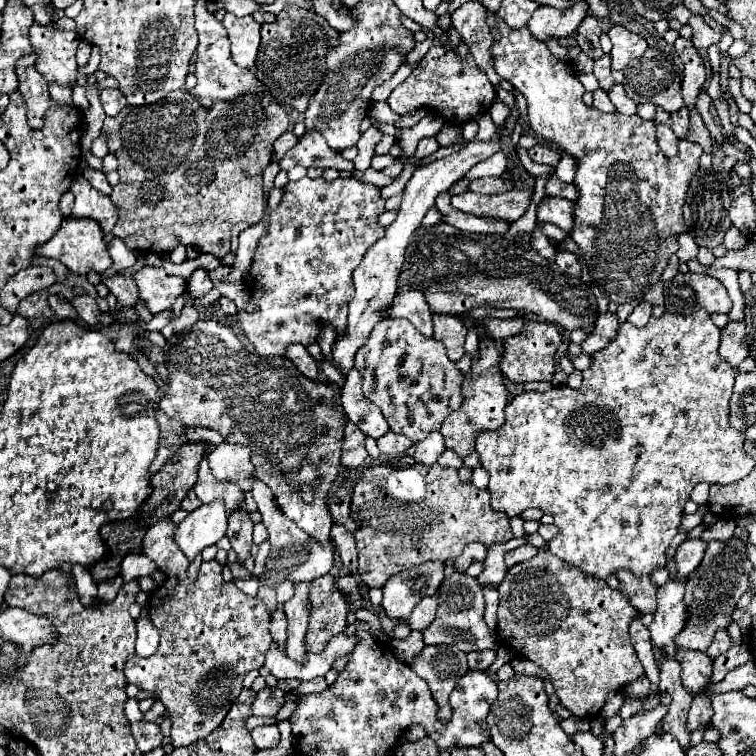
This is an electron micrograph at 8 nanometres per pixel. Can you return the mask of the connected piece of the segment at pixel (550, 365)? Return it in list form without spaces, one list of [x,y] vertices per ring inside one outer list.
[[[520,317],[524,321],[522,333],[508,337],[502,341],[502,357],[500,357],[500,371],[512,383],[526,383],[526,381],[552,381],[554,375],[554,357],[562,343],[562,335],[554,323],[544,323],[528,317]]]

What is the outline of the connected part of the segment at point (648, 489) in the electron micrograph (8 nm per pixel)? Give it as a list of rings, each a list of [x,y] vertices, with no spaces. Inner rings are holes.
[[[706,309],[696,311],[692,315],[664,313],[658,319],[652,317],[644,329],[638,329],[630,323],[620,323],[618,335],[614,337],[614,341],[610,341],[604,349],[596,351],[592,367],[582,371],[584,379],[582,379],[580,389],[560,385],[544,393],[530,391],[530,393],[522,393],[514,397],[506,405],[506,423],[498,431],[480,433],[476,439],[476,453],[480,457],[480,465],[490,475],[488,491],[492,495],[492,509],[502,511],[510,517],[520,515],[520,511],[528,507],[538,507],[542,509],[542,513],[550,513],[560,533],[548,543],[548,551],[552,551],[566,563],[574,565],[578,571],[588,573],[590,577],[598,577],[606,581],[620,569],[626,569],[634,575],[642,575],[642,573],[652,573],[660,565],[666,565],[666,547],[678,533],[684,503],[690,499],[694,485],[700,481],[706,481],[710,485],[712,483],[724,483],[724,485],[734,483],[746,477],[754,467],[752,457],[748,457],[742,449],[744,445],[742,433],[732,429],[728,423],[728,403],[730,403],[736,371],[718,355],[718,341],[720,341],[720,329],[712,323]]]

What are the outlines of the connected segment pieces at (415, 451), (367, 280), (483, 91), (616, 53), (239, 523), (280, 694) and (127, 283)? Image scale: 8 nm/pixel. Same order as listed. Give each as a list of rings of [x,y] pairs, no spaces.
[[[434,431],[434,433],[430,433],[426,439],[422,439],[422,441],[414,443],[406,453],[408,453],[408,455],[412,455],[418,463],[432,465],[432,463],[436,463],[438,455],[440,455],[444,449],[446,449],[446,447],[444,447],[442,433]]]
[[[468,143],[466,147],[462,147],[460,151],[446,155],[442,159],[436,159],[424,167],[418,167],[414,171],[414,175],[410,177],[410,181],[406,183],[404,191],[402,191],[402,203],[398,207],[398,217],[392,225],[388,225],[384,229],[384,237],[380,237],[364,255],[362,263],[358,265],[358,269],[354,271],[354,287],[356,293],[348,303],[348,323],[346,329],[342,333],[336,335],[334,347],[332,347],[332,365],[340,371],[342,377],[346,377],[346,373],[354,367],[354,355],[356,351],[366,343],[366,339],[372,333],[372,327],[386,319],[388,307],[394,299],[394,293],[398,289],[396,279],[400,273],[400,267],[404,263],[404,251],[408,247],[408,241],[412,237],[412,233],[418,229],[420,221],[424,219],[426,211],[430,207],[434,207],[434,199],[438,193],[448,191],[450,185],[458,179],[462,179],[478,161],[494,155],[496,151],[500,151],[500,143]]]
[[[436,45],[420,59],[418,67],[414,67],[408,79],[402,81],[390,93],[388,105],[396,113],[414,111],[416,107],[426,107],[432,113],[444,117],[446,121],[462,125],[482,113],[488,113],[494,99],[496,99],[496,91],[492,83],[486,79],[486,75],[476,67],[472,55],[466,61],[460,61],[446,47]]]
[[[612,25],[608,29],[608,37],[612,41],[610,59],[612,59],[614,71],[622,71],[632,59],[640,57],[648,49],[648,43],[644,37],[640,37],[638,33],[634,33],[622,25]]]
[[[234,511],[228,519],[228,531],[226,537],[232,543],[232,549],[236,551],[238,559],[236,563],[242,567],[244,559],[250,557],[250,549],[252,549],[252,521],[248,519],[246,511]]]
[[[264,687],[252,705],[252,715],[254,717],[274,717],[280,707],[284,705],[284,691],[280,687]]]
[[[114,275],[114,277],[108,277],[104,285],[110,289],[110,293],[118,299],[122,307],[134,307],[138,303],[138,287],[132,277]]]

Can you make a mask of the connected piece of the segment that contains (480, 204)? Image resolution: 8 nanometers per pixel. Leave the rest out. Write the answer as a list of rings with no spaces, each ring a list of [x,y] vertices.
[[[524,175],[524,181],[518,185],[518,189],[512,189],[510,193],[478,195],[468,191],[462,195],[454,195],[452,207],[476,217],[498,217],[506,221],[516,221],[528,209],[532,197],[532,185],[534,183],[530,175]]]

